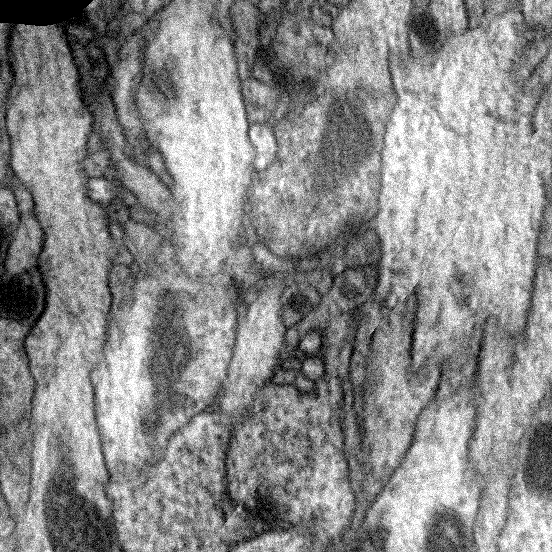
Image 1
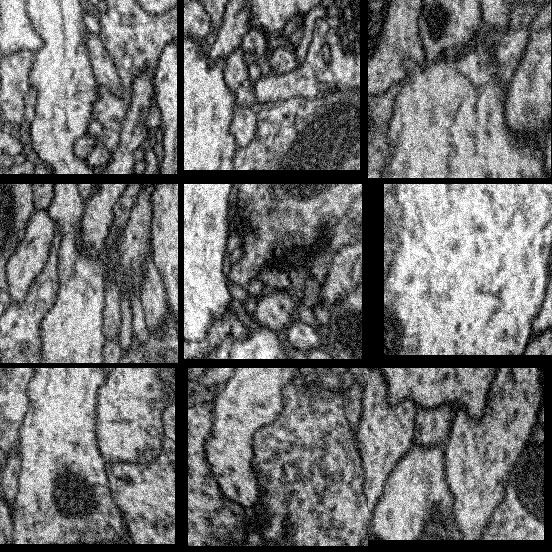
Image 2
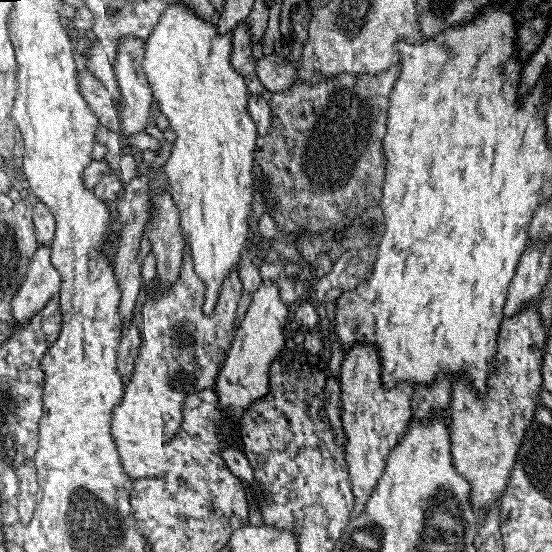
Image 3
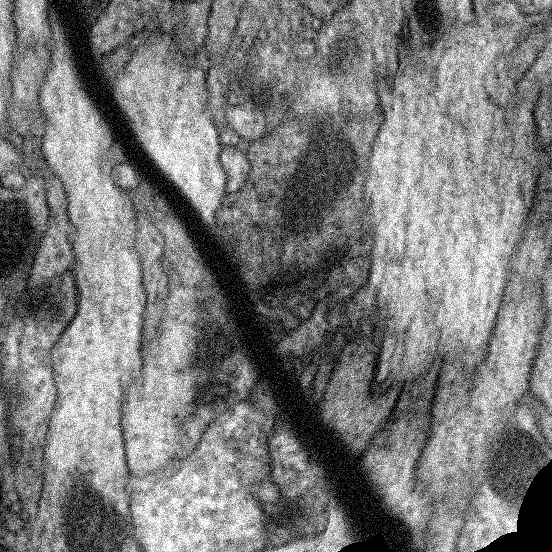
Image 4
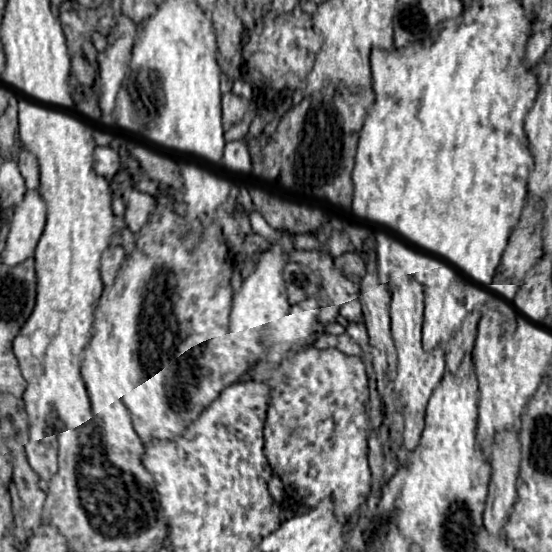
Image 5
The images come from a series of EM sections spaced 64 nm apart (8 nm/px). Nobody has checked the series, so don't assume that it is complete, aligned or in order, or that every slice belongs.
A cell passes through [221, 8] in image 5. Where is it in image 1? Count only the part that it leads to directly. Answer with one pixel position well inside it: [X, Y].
[245, 18]

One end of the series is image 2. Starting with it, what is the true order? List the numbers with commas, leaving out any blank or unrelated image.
2, 3, 4, 1, 5

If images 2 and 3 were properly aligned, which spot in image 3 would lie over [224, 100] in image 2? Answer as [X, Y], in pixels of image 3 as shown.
[232, 86]

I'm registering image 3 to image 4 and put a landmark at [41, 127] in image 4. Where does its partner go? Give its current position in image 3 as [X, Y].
[18, 147]

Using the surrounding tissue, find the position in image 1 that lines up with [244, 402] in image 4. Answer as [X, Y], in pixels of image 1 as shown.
[203, 413]

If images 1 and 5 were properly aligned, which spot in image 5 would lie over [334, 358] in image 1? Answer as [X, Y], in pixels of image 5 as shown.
[375, 324]

